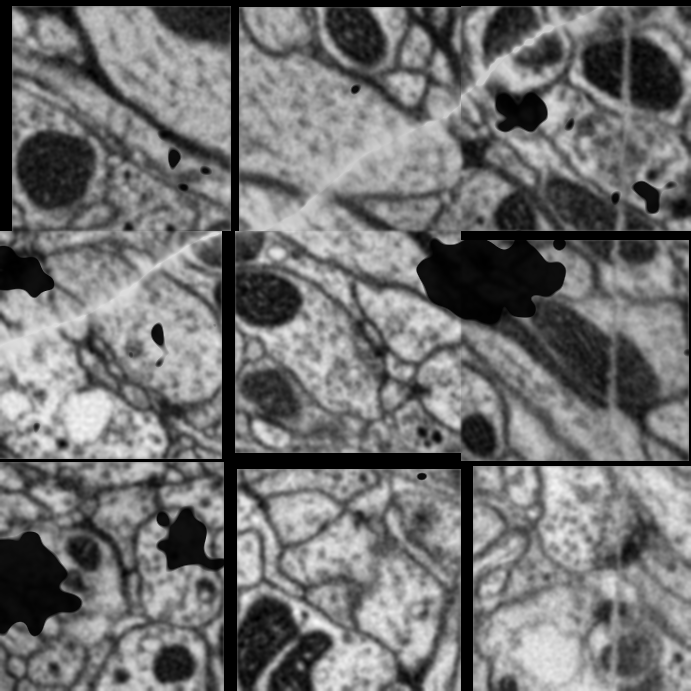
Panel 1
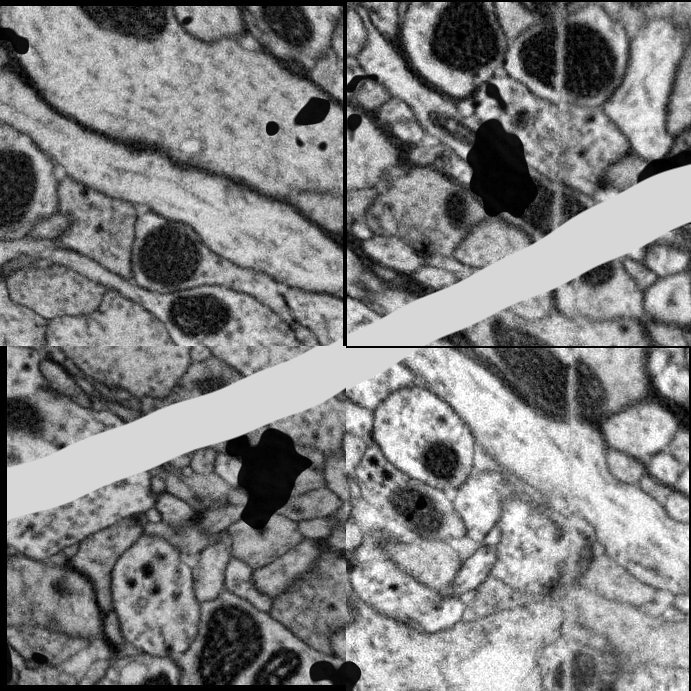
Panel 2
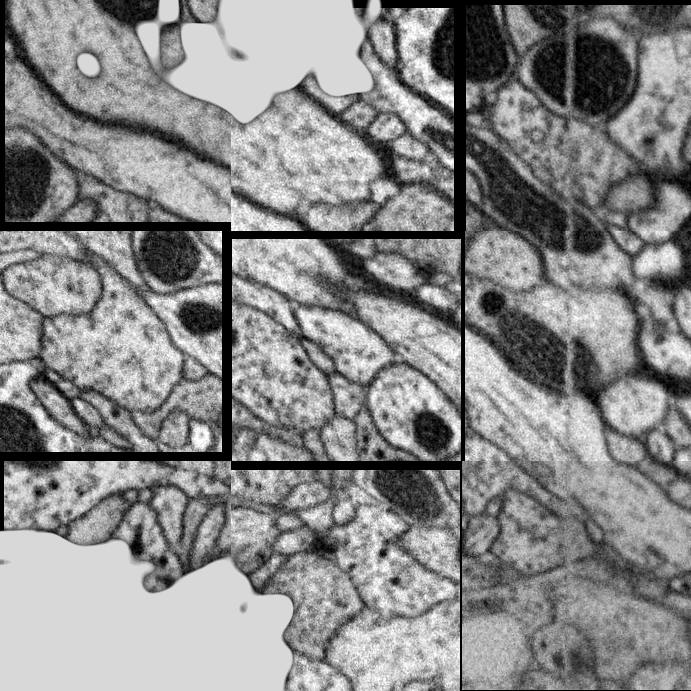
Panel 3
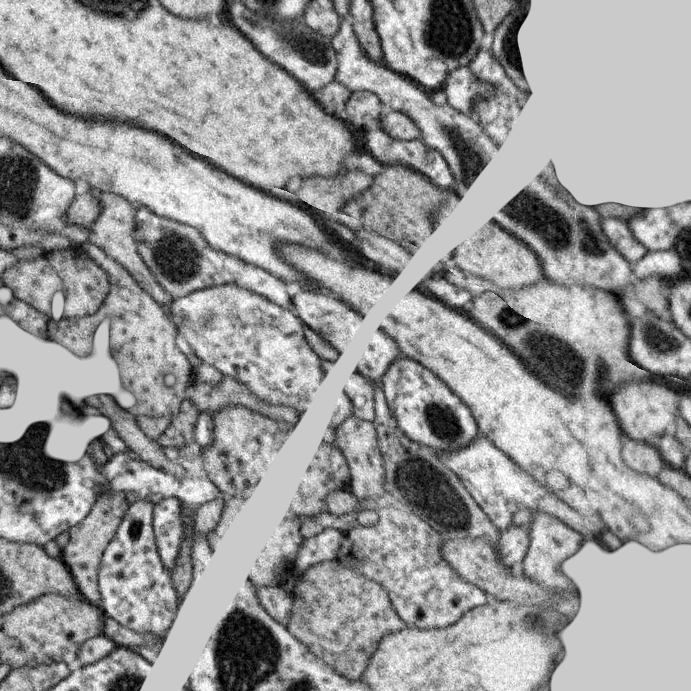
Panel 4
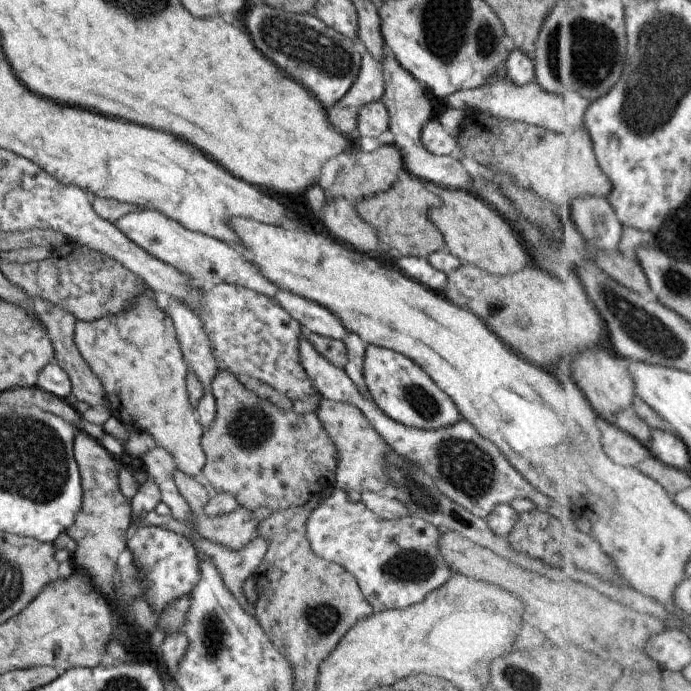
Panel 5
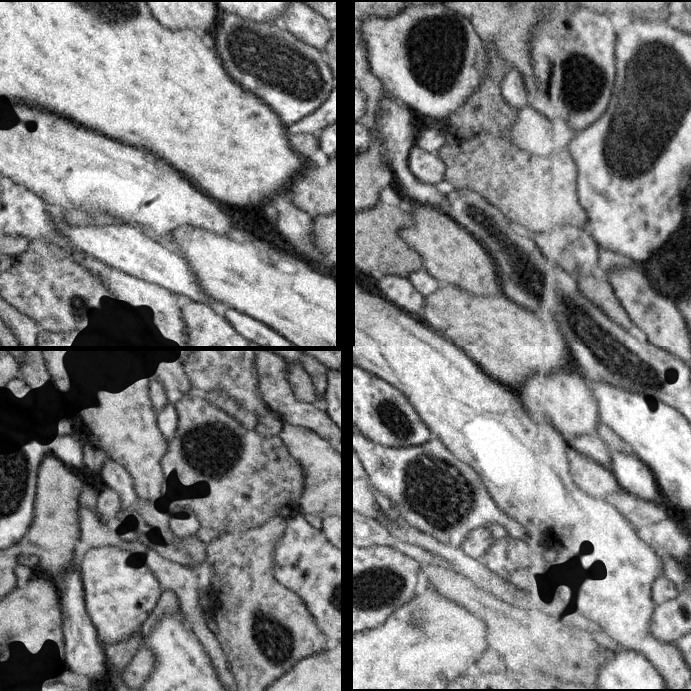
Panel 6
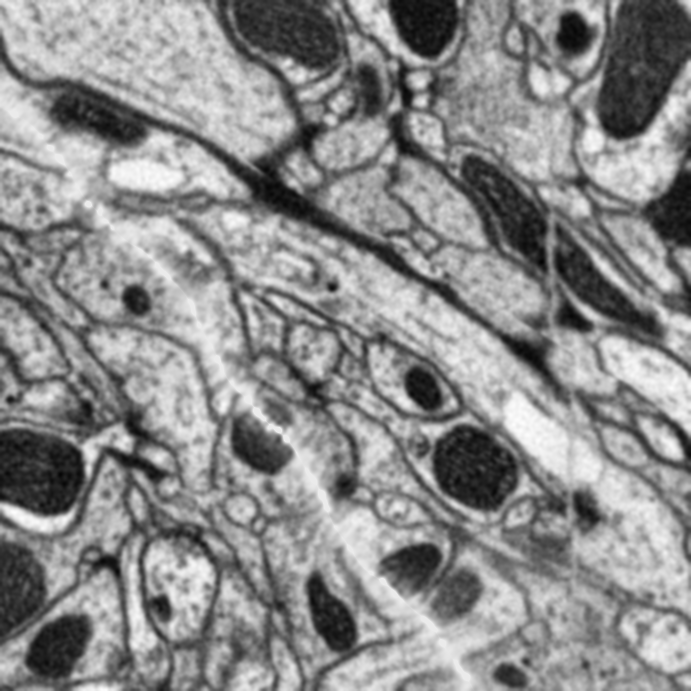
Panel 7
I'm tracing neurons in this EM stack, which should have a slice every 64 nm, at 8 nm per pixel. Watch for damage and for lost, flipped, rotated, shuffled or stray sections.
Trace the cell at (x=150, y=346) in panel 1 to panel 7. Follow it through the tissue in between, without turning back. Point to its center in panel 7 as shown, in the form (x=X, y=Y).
(x=168, y=403)

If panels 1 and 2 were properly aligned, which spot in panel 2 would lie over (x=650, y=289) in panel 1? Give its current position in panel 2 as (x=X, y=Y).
(x=612, y=313)

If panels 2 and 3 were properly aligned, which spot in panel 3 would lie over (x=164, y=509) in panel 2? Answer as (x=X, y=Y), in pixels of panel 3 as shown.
(x=152, y=489)

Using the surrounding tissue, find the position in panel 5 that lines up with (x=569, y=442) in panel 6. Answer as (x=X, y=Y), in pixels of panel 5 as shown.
(x=596, y=412)

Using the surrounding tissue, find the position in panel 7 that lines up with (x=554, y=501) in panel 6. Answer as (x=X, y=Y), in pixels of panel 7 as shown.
(x=590, y=473)

